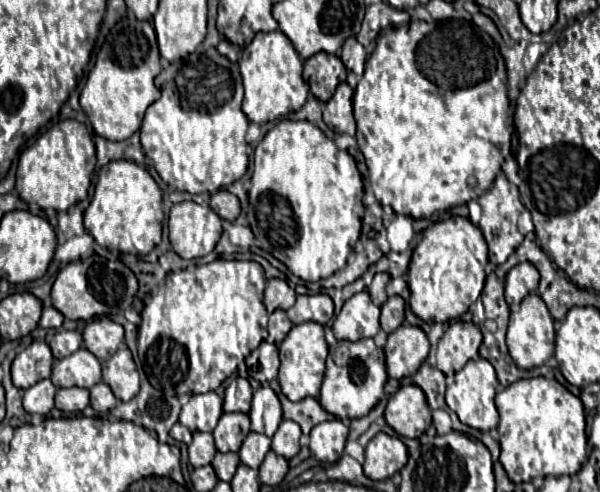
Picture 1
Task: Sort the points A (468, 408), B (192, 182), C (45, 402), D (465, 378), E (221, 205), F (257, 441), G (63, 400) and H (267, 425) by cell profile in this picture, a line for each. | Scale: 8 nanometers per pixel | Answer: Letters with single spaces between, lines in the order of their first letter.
A D
B
C
E
F
G
H

